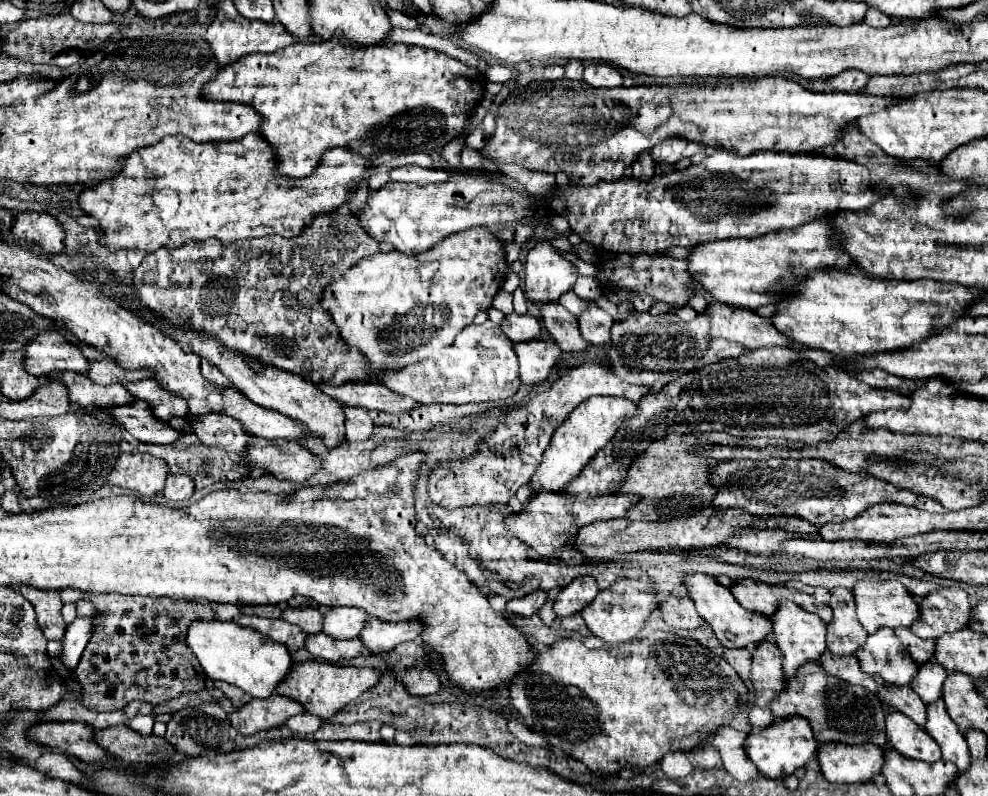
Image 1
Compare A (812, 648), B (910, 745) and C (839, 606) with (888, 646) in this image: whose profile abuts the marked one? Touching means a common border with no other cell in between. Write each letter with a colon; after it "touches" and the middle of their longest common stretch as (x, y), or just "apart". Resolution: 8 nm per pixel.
A: apart
B: apart
C: touches (863, 645)

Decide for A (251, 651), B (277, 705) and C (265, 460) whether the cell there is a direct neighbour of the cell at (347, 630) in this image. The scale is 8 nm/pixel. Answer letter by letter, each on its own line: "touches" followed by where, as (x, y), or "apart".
A: apart
B: apart
C: apart

